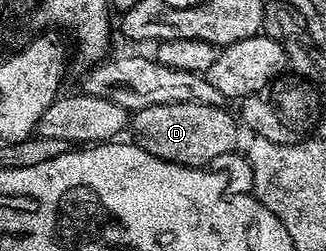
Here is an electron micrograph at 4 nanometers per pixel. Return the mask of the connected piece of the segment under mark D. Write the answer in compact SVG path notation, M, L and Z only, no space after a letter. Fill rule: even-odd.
M160 105L140 109L133 114L133 140L144 151L177 165L206 167L217 157L226 157L238 145L240 121L225 113L225 108L212 105Z

